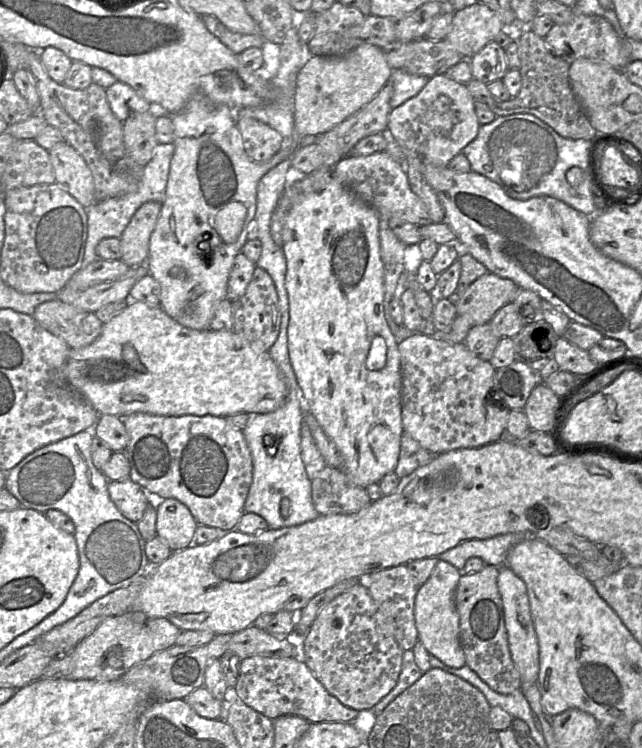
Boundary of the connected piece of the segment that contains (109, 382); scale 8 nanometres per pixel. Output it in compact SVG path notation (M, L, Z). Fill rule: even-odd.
M133 301L103 324L100 336L90 345L70 349L65 376L99 415L123 417L132 413L157 416L265 414L284 403L287 389L269 352L256 352L233 330L194 330L173 320L160 307Z

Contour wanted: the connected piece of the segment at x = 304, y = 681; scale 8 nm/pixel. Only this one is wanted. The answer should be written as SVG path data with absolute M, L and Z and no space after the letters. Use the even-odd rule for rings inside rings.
M252 656L239 661L234 687L236 699L272 721L285 715L300 716L310 723L351 723L359 711L343 705L315 678L301 658Z

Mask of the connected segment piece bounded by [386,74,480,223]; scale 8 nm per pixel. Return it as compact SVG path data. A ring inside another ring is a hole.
M441 74L430 78L416 96L390 112L386 132L390 139L403 149L410 187L422 200L433 223L444 222L445 213L437 194L424 177L424 168L428 164L447 167L448 163L476 138L480 123L474 103L467 85Z

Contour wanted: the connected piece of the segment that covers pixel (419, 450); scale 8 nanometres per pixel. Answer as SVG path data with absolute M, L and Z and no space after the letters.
M403 432L400 441L399 459L394 470L400 479L411 474L417 468L429 464L438 455L423 448L407 432Z

